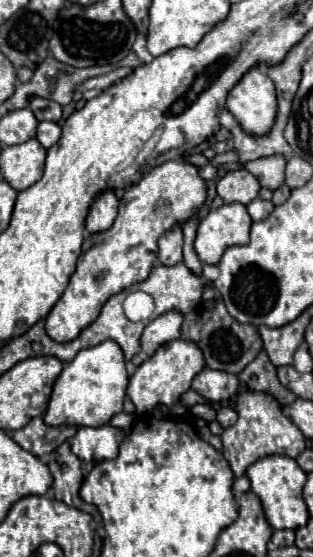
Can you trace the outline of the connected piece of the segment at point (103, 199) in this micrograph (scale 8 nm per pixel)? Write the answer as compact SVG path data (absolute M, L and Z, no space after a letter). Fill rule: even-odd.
M101 190L89 206L89 214L85 220L87 232L107 230L117 218L117 206L119 206L119 200L117 200L115 192L113 190Z

